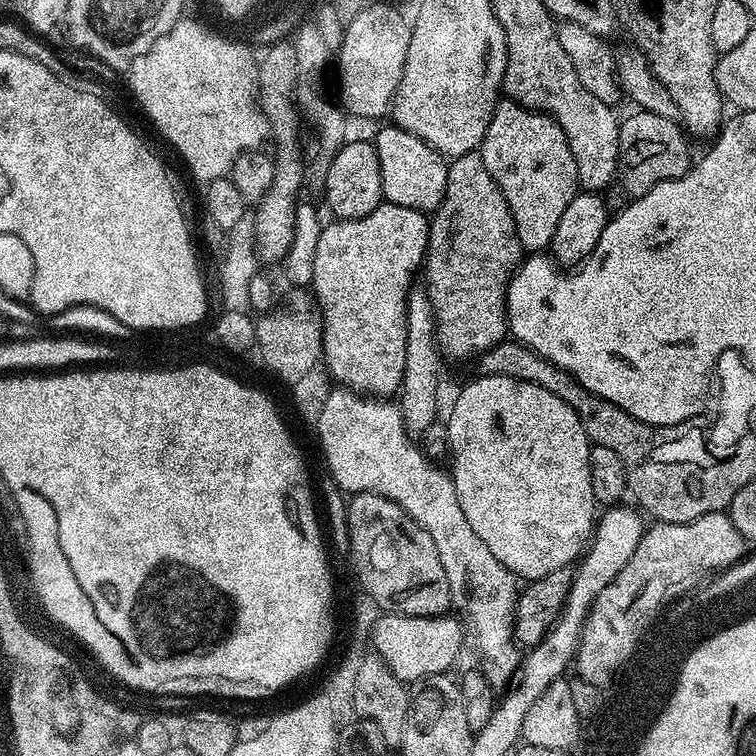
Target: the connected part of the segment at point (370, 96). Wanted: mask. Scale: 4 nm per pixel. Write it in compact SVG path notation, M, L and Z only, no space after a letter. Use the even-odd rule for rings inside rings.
M372 4L362 9L352 21L347 21L342 46L334 60L334 72L337 77L340 75L338 100L349 117L376 120L389 115L406 70L411 37L409 21L404 21L403 14L388 4Z

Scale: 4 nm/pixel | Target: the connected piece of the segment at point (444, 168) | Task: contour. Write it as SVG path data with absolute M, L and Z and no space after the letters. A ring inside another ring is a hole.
M395 126L387 127L374 136L384 200L425 214L435 212L446 190L449 161L435 152L429 144L422 142L422 138Z

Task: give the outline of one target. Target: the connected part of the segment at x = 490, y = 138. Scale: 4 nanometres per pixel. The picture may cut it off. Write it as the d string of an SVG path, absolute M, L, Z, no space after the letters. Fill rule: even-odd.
M504 102L490 118L490 126L486 126L484 141L478 151L482 162L486 162L486 170L490 170L490 178L498 182L506 198L506 206L510 206L521 249L528 254L543 253L552 243L554 226L558 226L562 210L566 210L570 198L574 198L580 188L574 154L570 154L562 126L558 126L558 122L554 122L547 112L535 112L533 108L523 108L515 102Z

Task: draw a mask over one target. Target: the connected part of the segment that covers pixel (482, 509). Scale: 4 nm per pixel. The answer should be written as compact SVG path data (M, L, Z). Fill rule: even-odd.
M477 375L456 396L452 409L446 419L446 448L452 452L452 468L450 475L454 486L458 490L458 502L462 506L462 514L466 514L466 522L474 529L474 534L486 542L490 554L506 566L513 576L524 582L531 582L538 578L546 578L553 570L568 568L579 561L582 553L587 549L598 519L598 505L594 498L594 490L590 490L590 441L586 430L582 430L582 422L578 414L562 398L550 394L550 390L542 390L542 386L534 386L530 382L522 382L505 376Z

